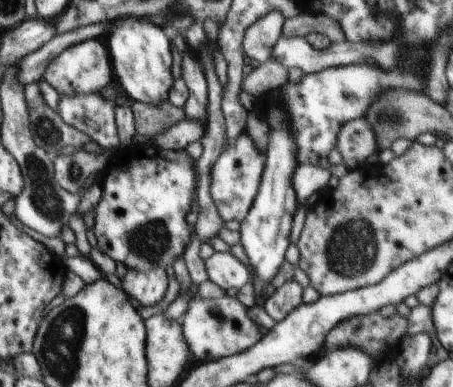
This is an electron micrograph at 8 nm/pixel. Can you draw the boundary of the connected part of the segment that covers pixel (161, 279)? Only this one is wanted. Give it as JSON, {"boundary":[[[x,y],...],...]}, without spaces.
{"boundary":[[[156,268],[147,273],[129,269],[121,281],[129,297],[140,302],[142,307],[152,307],[164,298],[169,280],[164,269]]]}

